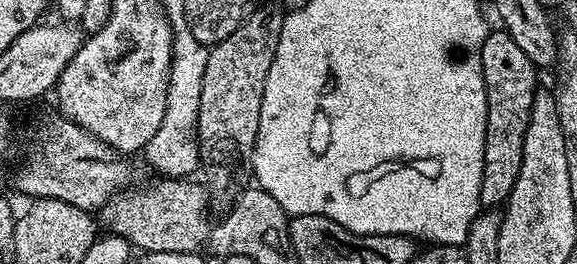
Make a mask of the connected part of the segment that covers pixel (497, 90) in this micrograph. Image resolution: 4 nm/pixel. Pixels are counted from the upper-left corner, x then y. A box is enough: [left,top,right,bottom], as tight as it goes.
[480,28,539,208]

